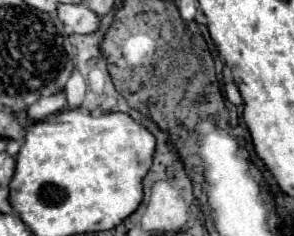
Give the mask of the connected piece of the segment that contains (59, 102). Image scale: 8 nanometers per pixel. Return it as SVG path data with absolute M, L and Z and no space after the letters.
M59 89L59 91L55 91L55 93L49 95L49 97L39 97L39 99L29 107L29 117L31 117L31 119L43 119L43 117L47 117L47 115L51 115L51 113L61 111L65 105L67 105L65 91Z

